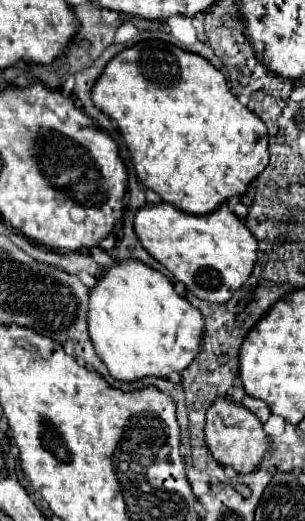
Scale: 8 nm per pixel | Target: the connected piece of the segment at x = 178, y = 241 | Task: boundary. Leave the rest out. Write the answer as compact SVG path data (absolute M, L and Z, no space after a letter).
M169 203L147 205L135 215L135 233L147 253L171 271L177 281L185 283L199 299L213 303L229 301L257 263L257 239L227 205L201 217L183 213Z

